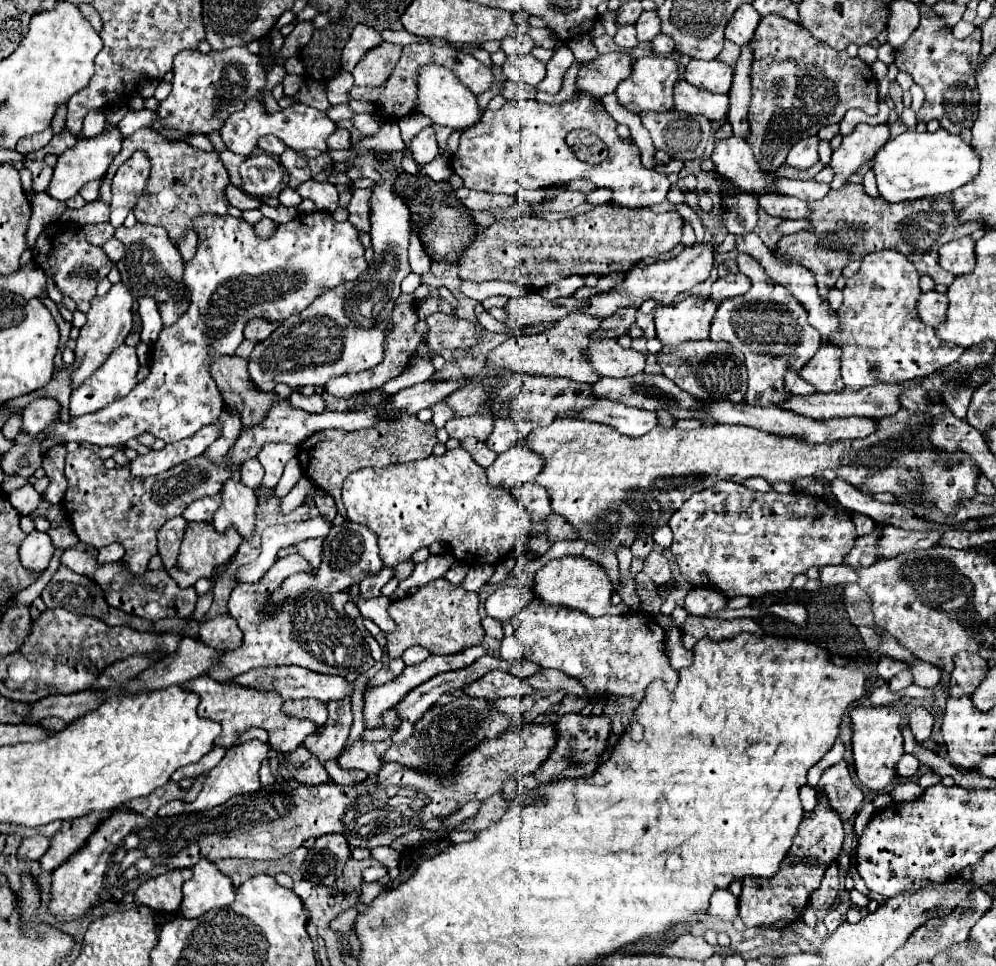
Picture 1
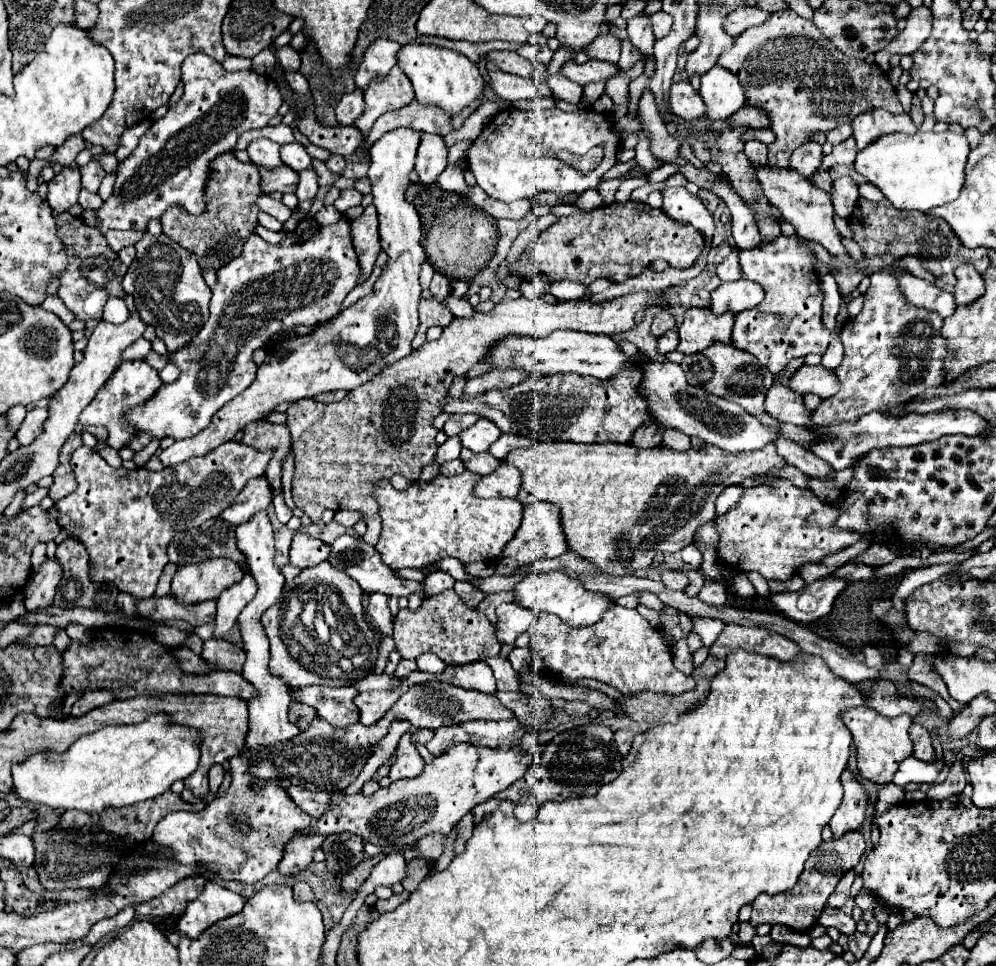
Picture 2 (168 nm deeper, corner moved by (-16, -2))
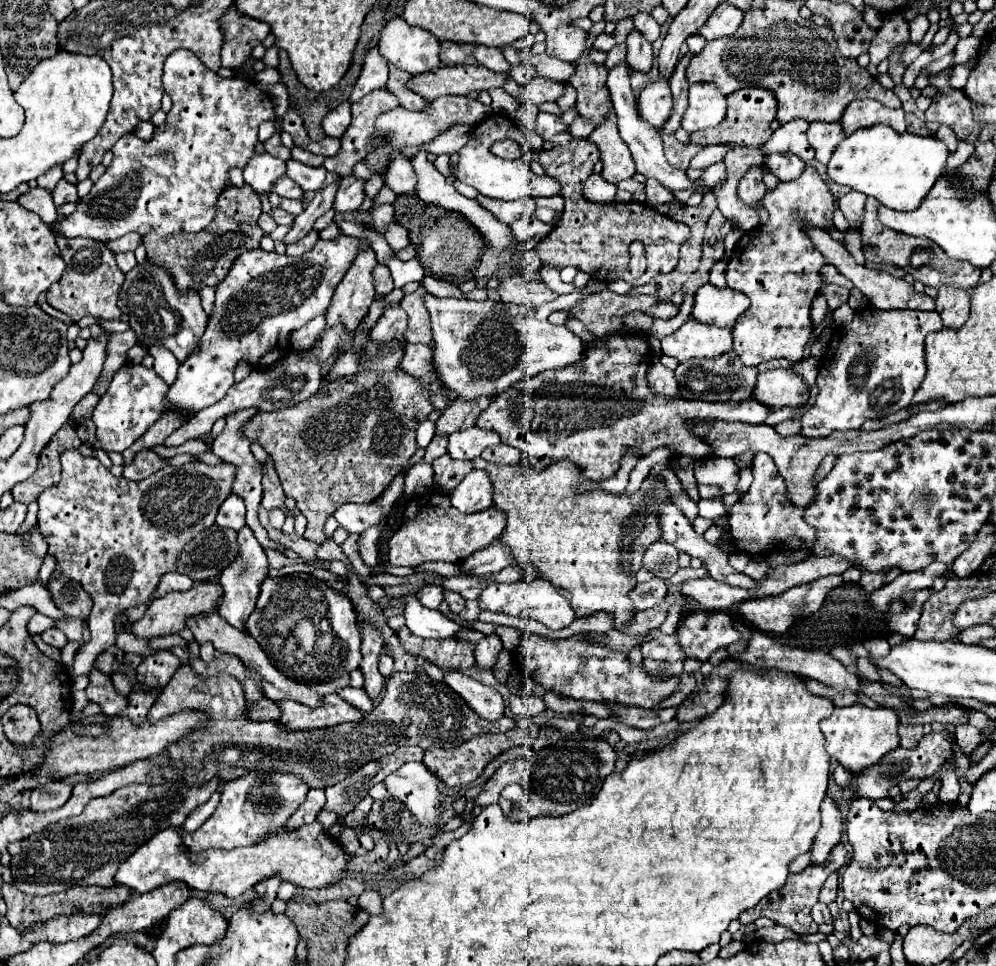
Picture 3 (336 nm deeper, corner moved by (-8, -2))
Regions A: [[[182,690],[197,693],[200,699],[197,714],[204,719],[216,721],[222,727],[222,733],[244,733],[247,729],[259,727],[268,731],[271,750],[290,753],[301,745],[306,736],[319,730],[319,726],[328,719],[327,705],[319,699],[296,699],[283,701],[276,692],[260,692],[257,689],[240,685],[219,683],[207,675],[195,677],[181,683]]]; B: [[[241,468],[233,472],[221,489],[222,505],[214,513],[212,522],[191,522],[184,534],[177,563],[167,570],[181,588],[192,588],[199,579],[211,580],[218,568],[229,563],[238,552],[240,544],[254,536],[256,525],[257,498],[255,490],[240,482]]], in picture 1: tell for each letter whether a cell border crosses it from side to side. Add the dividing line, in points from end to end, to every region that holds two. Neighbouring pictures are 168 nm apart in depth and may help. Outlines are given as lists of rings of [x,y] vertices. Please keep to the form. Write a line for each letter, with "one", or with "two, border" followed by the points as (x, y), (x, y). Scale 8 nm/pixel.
A: two, border (284, 702), (280, 707), (284, 714), (311, 720), (319, 725)
B: two, border (211, 522), (210, 524), (218, 532), (223, 532), (231, 527), (243, 541)

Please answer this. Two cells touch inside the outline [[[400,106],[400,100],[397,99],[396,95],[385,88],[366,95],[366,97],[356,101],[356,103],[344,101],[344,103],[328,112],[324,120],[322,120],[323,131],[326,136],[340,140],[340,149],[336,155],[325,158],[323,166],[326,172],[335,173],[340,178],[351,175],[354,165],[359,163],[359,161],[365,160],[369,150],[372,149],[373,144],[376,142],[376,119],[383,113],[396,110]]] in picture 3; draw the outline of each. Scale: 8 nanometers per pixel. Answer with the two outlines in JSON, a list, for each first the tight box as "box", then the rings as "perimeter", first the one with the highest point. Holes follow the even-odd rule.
[{"box":[323,88,400,178],"perimeter":[[[387,88],[374,91],[360,99],[360,101],[351,103],[352,122],[350,122],[348,129],[346,129],[342,138],[340,138],[340,149],[337,151],[336,155],[325,158],[323,166],[326,172],[330,171],[330,173],[335,173],[339,175],[340,178],[351,175],[354,165],[359,163],[359,161],[365,160],[369,150],[372,149],[373,144],[376,142],[376,119],[383,113],[396,110],[397,107],[400,106],[400,100]]]},{"box":[322,101,352,140],"perimeter":[[[344,101],[325,115],[324,120],[322,120],[323,131],[326,136],[340,140],[350,122],[352,122],[351,103]]]}]

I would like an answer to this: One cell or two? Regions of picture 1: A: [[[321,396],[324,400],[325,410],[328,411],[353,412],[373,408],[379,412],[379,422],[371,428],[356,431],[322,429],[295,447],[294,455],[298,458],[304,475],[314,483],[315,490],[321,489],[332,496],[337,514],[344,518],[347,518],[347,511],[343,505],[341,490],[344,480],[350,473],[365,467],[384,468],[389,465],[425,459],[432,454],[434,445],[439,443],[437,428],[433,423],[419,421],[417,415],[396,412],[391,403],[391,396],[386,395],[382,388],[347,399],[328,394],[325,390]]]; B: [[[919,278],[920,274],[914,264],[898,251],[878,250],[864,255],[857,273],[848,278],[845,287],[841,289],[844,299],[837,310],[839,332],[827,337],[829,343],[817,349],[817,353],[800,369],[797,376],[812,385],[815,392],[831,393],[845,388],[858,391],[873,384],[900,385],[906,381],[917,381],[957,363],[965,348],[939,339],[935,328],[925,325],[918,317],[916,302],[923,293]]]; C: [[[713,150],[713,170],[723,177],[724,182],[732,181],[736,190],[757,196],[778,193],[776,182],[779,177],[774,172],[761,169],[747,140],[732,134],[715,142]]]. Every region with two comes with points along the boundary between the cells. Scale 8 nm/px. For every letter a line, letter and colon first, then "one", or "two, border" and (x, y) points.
A: one
B: two, border (828, 343), (833, 344), (840, 351), (839, 375), (844, 388)
C: one

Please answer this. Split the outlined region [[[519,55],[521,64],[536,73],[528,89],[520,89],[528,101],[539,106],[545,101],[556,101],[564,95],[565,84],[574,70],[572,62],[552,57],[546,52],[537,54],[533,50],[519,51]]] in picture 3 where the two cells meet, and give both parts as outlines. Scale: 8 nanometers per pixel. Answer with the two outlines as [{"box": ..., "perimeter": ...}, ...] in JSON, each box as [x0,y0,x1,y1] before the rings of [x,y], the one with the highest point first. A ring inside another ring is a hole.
[{"box":[519,50,573,83],"perimeter":[[[522,50],[519,51],[519,55],[521,64],[529,67],[539,77],[566,83],[573,74],[572,62],[552,57],[546,52],[537,54],[533,50]]]},{"box":[520,75,565,106],"perimeter":[[[536,75],[528,89],[520,89],[520,93],[526,95],[528,101],[539,106],[545,101],[556,101],[561,95],[564,95],[565,84],[565,82],[552,81],[552,79],[545,79],[545,77]]]}]

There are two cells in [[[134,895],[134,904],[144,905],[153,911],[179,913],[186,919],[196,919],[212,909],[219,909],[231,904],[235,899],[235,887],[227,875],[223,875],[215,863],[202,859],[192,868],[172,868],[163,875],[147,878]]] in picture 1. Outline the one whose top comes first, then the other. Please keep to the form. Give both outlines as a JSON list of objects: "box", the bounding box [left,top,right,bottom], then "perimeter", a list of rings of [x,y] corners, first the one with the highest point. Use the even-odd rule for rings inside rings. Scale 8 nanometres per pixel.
[{"box":[179,859,235,919],"perimeter":[[[202,859],[192,868],[192,878],[182,886],[183,899],[179,914],[186,919],[196,919],[212,909],[231,904],[235,899],[235,887],[227,875],[223,875],[215,863]]]},{"box":[134,868,192,913],"perimeter":[[[172,868],[163,875],[147,878],[134,895],[134,904],[144,905],[153,911],[178,913],[183,899],[182,886],[192,878],[191,868]]]}]

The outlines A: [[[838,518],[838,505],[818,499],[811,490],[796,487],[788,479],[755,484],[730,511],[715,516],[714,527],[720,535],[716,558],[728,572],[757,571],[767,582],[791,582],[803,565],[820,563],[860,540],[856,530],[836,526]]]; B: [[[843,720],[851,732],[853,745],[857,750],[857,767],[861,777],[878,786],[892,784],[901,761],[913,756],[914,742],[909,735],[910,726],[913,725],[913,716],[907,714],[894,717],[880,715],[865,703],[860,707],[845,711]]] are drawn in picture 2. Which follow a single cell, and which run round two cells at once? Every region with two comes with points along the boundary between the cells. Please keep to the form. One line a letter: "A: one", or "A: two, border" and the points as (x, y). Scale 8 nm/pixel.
A: one
B: one

